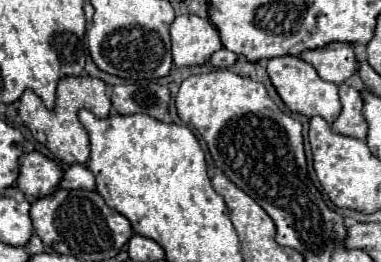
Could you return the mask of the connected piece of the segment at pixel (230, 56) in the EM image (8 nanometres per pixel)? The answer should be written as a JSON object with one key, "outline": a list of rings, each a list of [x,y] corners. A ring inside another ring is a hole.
{"outline":[[[221,47],[219,51],[215,51],[213,53],[213,57],[211,57],[211,65],[213,67],[219,67],[219,69],[225,69],[225,67],[229,67],[229,65],[233,65],[237,61],[237,53],[233,53],[233,51],[229,51],[229,49],[225,49],[225,47]]]}

